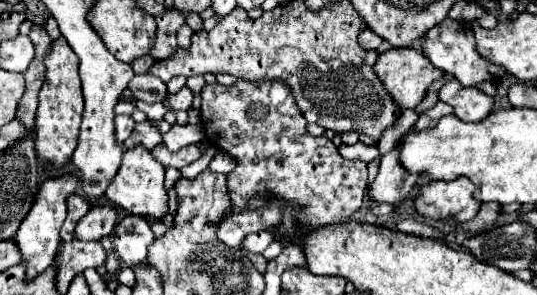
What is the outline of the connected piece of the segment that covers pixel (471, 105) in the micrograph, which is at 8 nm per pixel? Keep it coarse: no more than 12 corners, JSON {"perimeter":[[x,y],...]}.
{"perimeter":[[457,79],[441,87],[439,99],[463,121],[481,121],[493,97]]}

